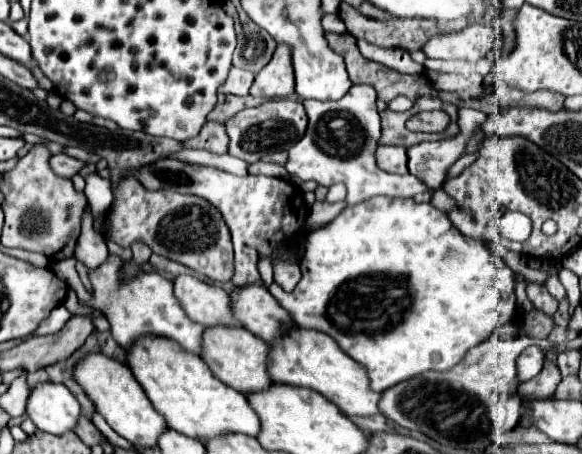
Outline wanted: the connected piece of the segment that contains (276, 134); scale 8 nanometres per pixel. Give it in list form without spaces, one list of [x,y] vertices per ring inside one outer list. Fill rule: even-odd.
[[[269,99],[257,107],[239,111],[239,115],[227,121],[227,135],[229,135],[227,153],[247,163],[257,163],[257,159],[261,159],[265,153],[291,149],[305,135],[305,129],[307,129],[307,115],[301,101]]]

